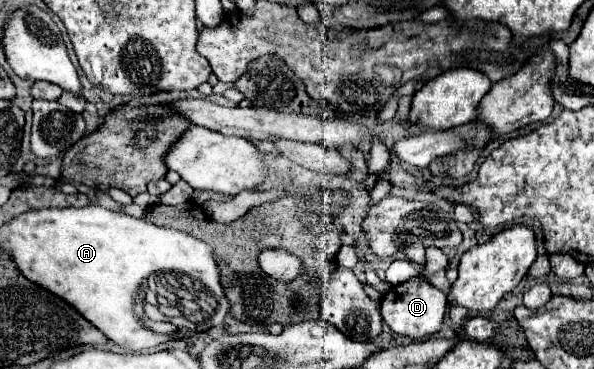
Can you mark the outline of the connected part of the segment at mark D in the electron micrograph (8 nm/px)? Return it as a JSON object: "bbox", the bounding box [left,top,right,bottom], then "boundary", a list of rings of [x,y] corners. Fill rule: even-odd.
{"bbox":[381,276,447,340],"boundary":[[[413,276],[407,282],[393,286],[381,298],[383,322],[387,322],[395,334],[411,340],[425,340],[429,334],[439,332],[445,310],[447,310],[447,296],[439,288],[435,288],[431,282],[427,282],[423,276]]]}

